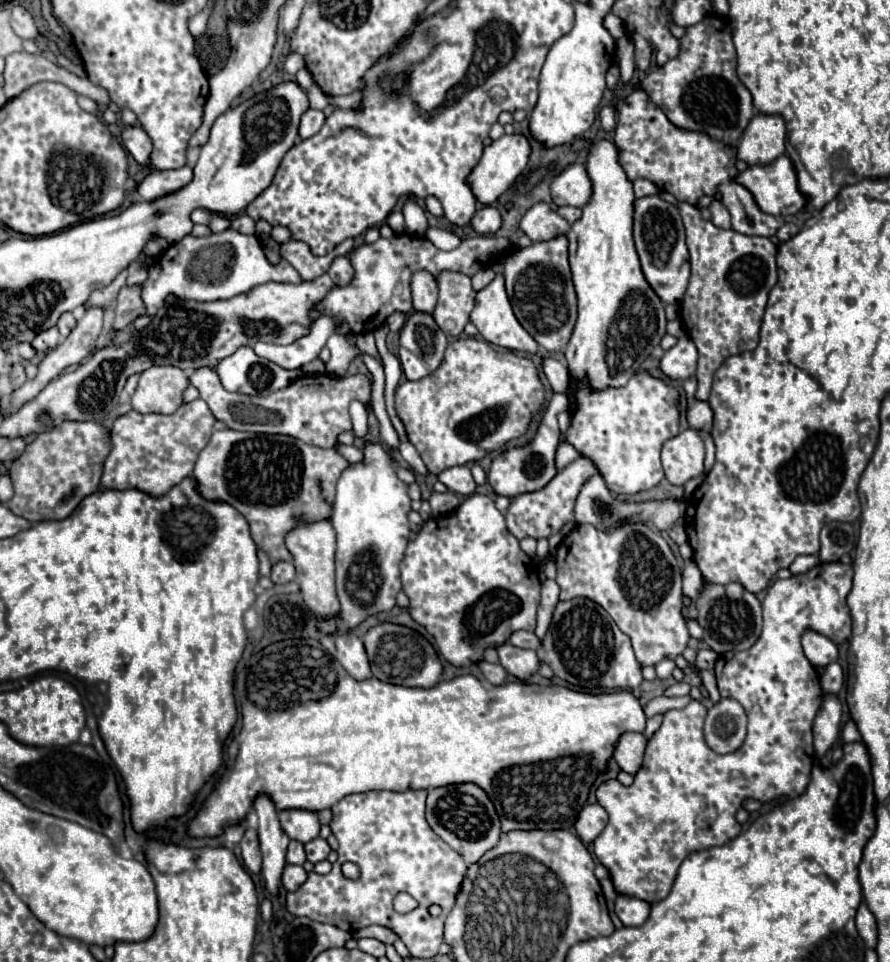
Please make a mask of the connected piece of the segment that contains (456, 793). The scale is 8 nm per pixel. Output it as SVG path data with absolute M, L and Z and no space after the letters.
M448 785L448 787L438 787L428 791L428 801L426 801L426 819L432 827L432 831L444 839L468 865L480 861L480 857L498 845L500 839L500 819L498 813L488 799L488 795L472 785Z

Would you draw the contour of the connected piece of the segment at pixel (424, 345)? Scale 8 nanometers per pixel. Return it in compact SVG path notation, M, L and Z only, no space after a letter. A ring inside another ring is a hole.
M410 313L400 331L400 363L406 379L420 379L440 363L448 341L430 313Z

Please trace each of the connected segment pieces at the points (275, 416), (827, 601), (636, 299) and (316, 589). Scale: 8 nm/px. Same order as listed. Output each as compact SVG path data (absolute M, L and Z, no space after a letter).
M200 367L190 375L190 385L200 391L200 399L204 399L218 421L224 421L228 429L234 431L252 431L252 433L272 433L272 435L290 435L308 445L316 445L322 449L336 447L338 435L344 431L352 431L348 405L358 399L366 407L370 405L372 381L366 375L350 375L350 377L332 377L332 375L302 375L292 385L270 393L268 397L250 397L242 393L226 391L220 385L220 377L212 367Z
M820 563L816 565L814 569L802 573L802 575L792 575L788 579L776 579L768 591L766 591L766 597L762 601L762 609L764 609L764 629L762 629L762 635L760 639L748 649L748 651L740 651L740 653L728 653L722 657L722 661L718 663L716 667L716 679L718 679L718 689L720 689L720 695L722 697L732 697L736 699L747 715L747 732L746 741L744 745L736 751L736 753L728 753L728 755L716 755L712 753L712 749L706 745L704 741L704 735L702 735L702 723L706 719L706 707L704 705L698 705L696 701L690 701L688 707L684 709L674 709L674 711L668 711L664 713L664 721L662 721L662 727L654 733L654 737L648 741L648 747L646 747L646 755L644 755L644 763L642 763L642 769L634 775L634 783L630 787L624 787L620 781L608 781L604 785L598 787L596 791L596 797L598 797L598 803L608 811L610 815L610 821L606 825L606 829L594 839L594 853L596 857L600 859L602 865L608 867L610 871L610 877L614 881L614 887L618 893L622 895L632 895L632 897L638 897L638 899L644 899L648 903L658 903L662 901L668 893L670 893L670 887L672 887L672 881L676 879L676 873L678 873L678 867L680 863L684 861L684 857L688 857L690 853L694 851L702 851L702 849L708 849L708 847L714 847L714 845L726 845L728 841L732 841L734 837L738 837L738 833L742 831L740 823L736 821L736 811L740 809L742 801L746 797L752 797L752 799L758 799L758 801L772 801L772 799L778 799L778 797L798 797L800 793L804 793L808 781L810 781L810 769L812 769L812 761L814 761L814 747L812 747L812 721L816 717L816 711L820 709L820 703L822 703L822 687L820 687L820 675L818 671L810 665L810 661L804 657L804 651L802 651L802 645L800 645L800 635L802 631L806 631L808 627L818 631L818 633L824 633L826 637L832 639L837 645L846 641L850 637L850 609L848 609L848 603L846 603L846 597L852 589L852 565L844 565L844 563Z
M598 139L590 145L586 171L592 181L592 197L582 207L582 217L570 227L568 243L570 243L570 269L572 281L578 295L578 321L570 343L566 347L566 361L568 371L574 379L588 377L594 389L604 387L622 387L628 379L640 369L642 361L652 353L652 349L660 343L666 333L666 315L660 297L648 285L642 269L640 259L632 239L632 215L634 215L634 189L632 181L624 173L620 161L620 149L608 139Z
M318 521L312 525L300 525L292 529L286 537L286 547L294 555L296 565L296 583L300 585L304 603L312 613L316 613L316 627L322 633L336 633L338 631L338 613L340 603L334 589L334 549L336 549L336 535L330 521Z

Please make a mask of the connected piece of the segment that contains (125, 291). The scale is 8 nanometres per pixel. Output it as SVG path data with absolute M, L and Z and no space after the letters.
M140 285L122 287L120 293L118 293L118 299L116 299L112 329L122 331L124 327L128 327L140 315L144 315L144 303L140 299Z

